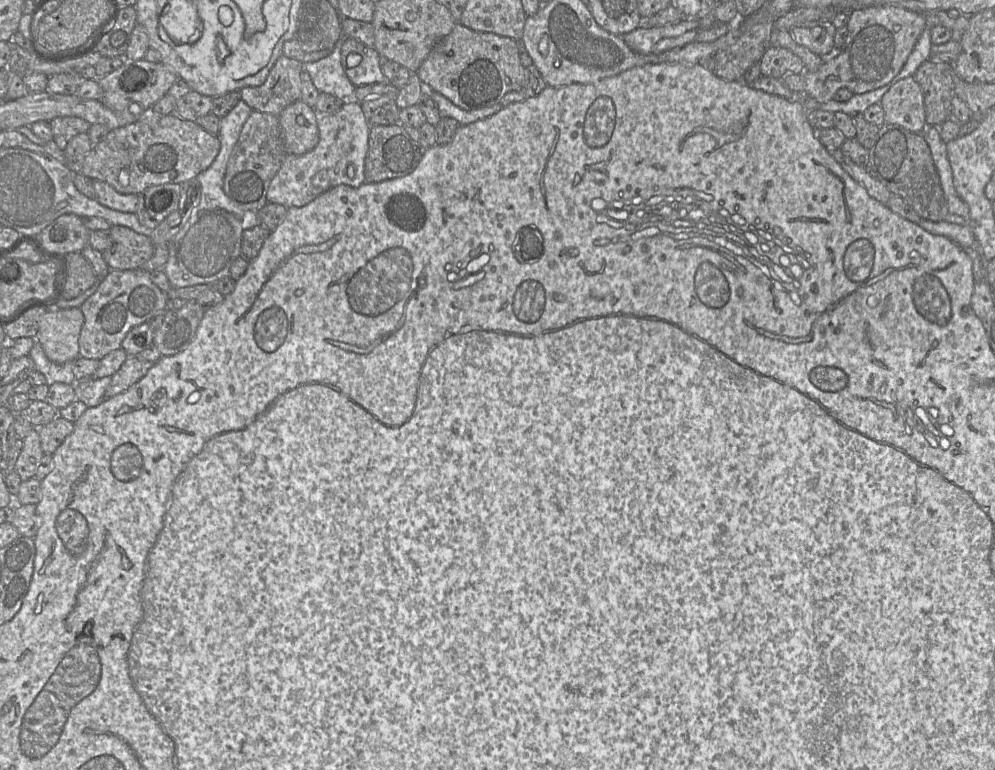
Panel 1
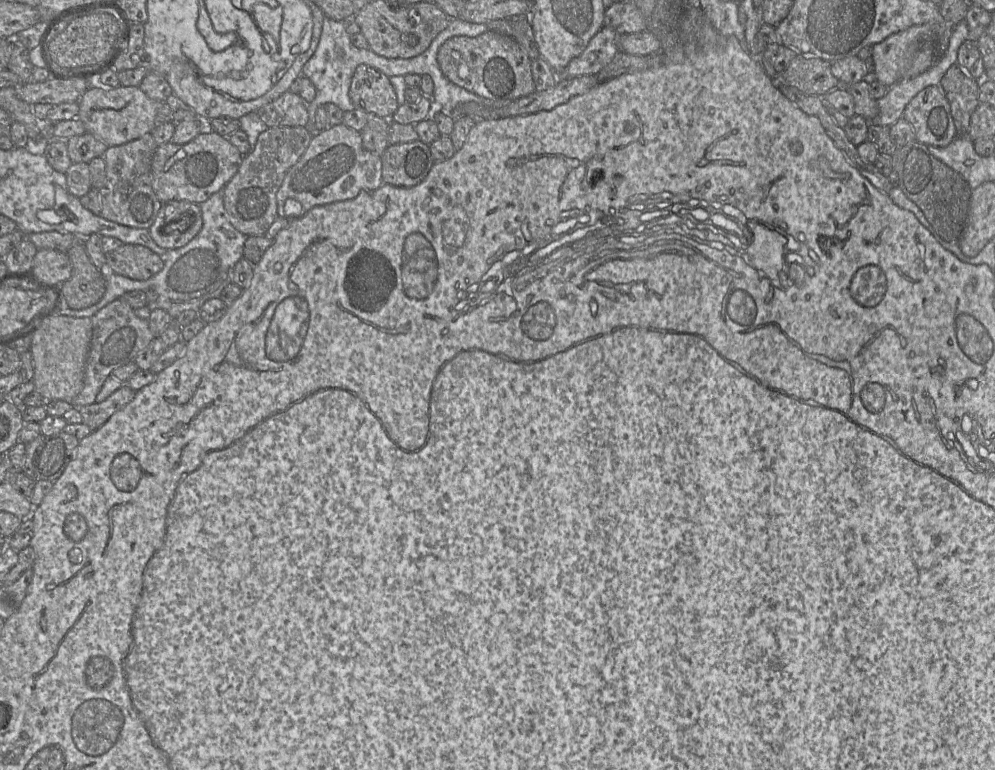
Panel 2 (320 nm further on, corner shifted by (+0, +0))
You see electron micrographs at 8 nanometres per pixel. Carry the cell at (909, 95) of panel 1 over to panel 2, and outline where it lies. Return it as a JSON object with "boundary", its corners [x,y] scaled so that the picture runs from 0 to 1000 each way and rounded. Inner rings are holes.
{"boundary":[[[945,110],[926,117],[910,139],[908,153],[917,164],[921,182],[931,190],[951,191],[963,178]]]}

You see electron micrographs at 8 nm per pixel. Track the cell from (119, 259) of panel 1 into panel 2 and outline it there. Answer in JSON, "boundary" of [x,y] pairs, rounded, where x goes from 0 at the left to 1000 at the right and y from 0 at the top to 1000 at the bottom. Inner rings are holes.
{"boundary":[[[129,316],[108,329],[107,340],[115,355],[135,364],[148,364],[165,345],[163,334],[151,322]]]}

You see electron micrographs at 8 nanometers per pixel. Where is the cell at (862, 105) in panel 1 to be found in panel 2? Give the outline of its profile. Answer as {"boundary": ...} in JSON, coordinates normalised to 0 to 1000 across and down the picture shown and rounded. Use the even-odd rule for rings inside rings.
{"boundary":[[[970,26],[960,32],[948,73],[931,94],[920,101],[908,103],[893,113],[891,122],[881,130],[883,148],[874,161],[896,164],[908,153],[910,139],[926,117],[944,110],[951,92],[962,82],[964,61],[973,51],[973,44],[973,32]]]}

